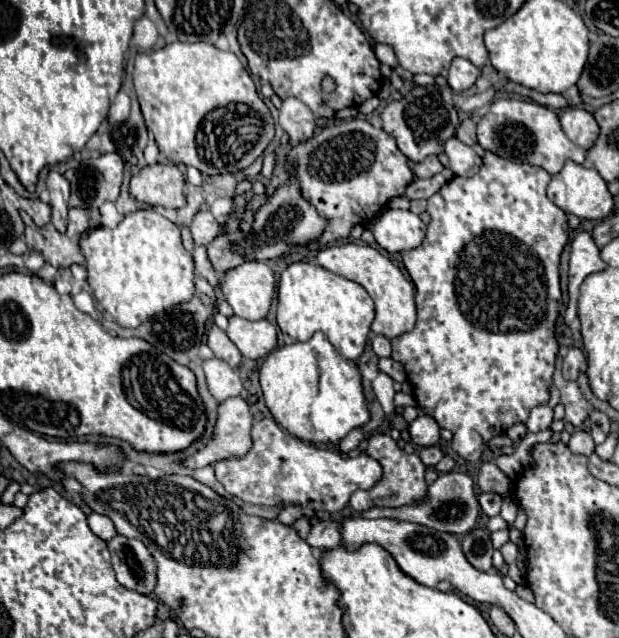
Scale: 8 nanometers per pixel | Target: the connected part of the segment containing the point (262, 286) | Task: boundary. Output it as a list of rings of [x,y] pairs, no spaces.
[[[244,262],[226,272],[222,294],[234,314],[246,320],[266,318],[274,294],[274,272],[264,262]]]

